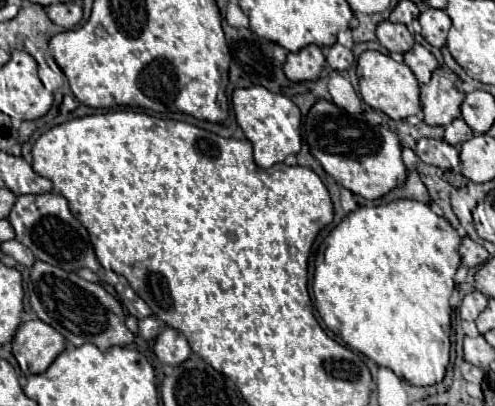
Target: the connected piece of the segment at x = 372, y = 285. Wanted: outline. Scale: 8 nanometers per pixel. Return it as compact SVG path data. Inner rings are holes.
M399 199L387 205L359 207L349 213L318 247L312 283L315 307L327 329L347 347L367 355L379 367L391 369L397 377L413 385L437 385L443 381L449 365L449 299L455 289L453 277L459 265L459 235L443 217L435 215L429 205L413 199Z

